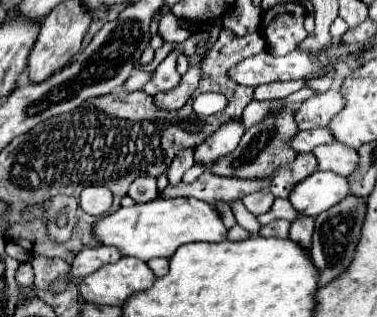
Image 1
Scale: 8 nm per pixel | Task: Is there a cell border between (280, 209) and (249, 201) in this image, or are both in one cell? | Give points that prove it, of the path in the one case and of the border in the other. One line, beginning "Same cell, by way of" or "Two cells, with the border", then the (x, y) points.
Two cells, with the border (257, 217), (262, 214), (265, 214), (266, 212), (268, 212), (268, 210), (270, 210), (275, 198)

